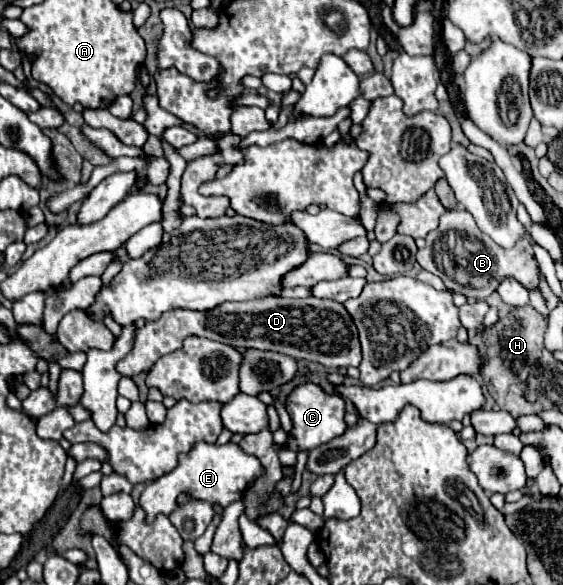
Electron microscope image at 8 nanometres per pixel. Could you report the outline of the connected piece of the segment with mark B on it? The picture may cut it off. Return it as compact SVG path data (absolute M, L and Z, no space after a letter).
M456 206L454 210L446 210L442 214L440 226L428 234L426 246L416 254L416 262L432 274L436 274L436 268L444 270L446 274L436 276L440 276L448 288L466 294L466 298L482 300L490 296L498 282L506 276L514 276L524 288L538 288L538 262L534 258L530 240L530 236L522 238L514 248L504 250L476 226L470 212L466 212L462 206Z

